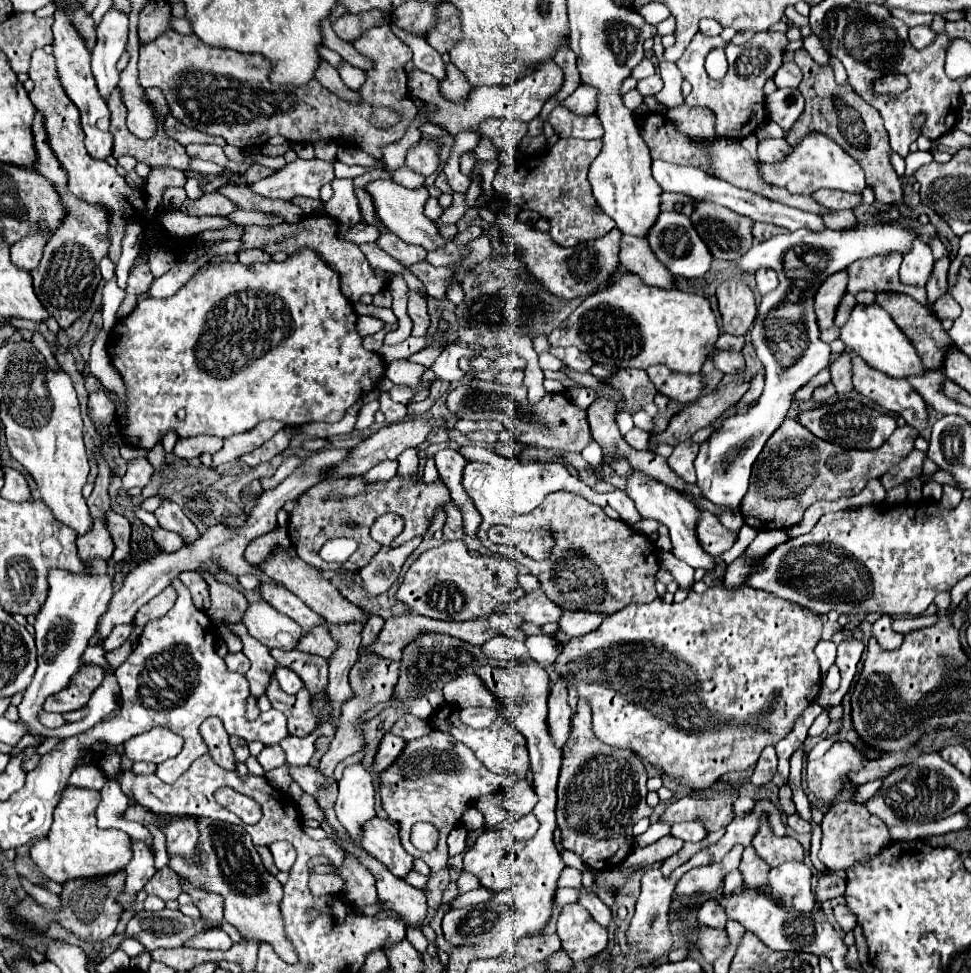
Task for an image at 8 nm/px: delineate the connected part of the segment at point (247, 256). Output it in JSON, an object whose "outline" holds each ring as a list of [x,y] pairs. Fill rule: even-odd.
{"outline":[[[245,250],[239,254],[241,264],[253,264],[253,262],[269,262],[271,254],[261,252],[261,250]]]}

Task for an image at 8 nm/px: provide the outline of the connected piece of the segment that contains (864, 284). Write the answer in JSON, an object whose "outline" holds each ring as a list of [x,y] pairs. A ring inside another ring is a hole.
{"outline":[[[891,254],[891,258],[867,258],[863,262],[855,262],[855,266],[849,266],[849,294],[859,294],[865,290],[871,290],[875,294],[879,292],[899,292],[911,296],[921,306],[927,306],[927,292],[925,288],[915,286],[903,286],[899,282],[899,264],[901,256]]]}

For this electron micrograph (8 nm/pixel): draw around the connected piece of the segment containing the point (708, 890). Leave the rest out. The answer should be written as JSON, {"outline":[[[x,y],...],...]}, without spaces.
{"outline":[[[735,846],[731,852],[727,852],[727,856],[723,858],[723,862],[719,862],[719,864],[701,866],[701,868],[693,868],[693,870],[685,872],[683,878],[677,882],[675,900],[687,900],[697,890],[703,896],[719,892],[723,888],[725,874],[731,868],[737,868],[739,866],[739,852],[743,852],[743,846]]]}

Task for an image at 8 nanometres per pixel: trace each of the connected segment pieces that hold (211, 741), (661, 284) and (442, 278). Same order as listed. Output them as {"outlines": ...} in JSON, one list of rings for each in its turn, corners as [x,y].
{"outlines":[[[[207,718],[201,726],[201,734],[203,740],[209,746],[209,754],[211,758],[225,770],[235,770],[235,756],[233,750],[229,746],[229,734],[225,732],[223,724],[219,722],[219,718]]],[[[623,236],[619,256],[621,256],[621,266],[627,272],[637,274],[647,286],[657,286],[663,290],[677,288],[675,276],[655,258],[647,240],[635,236]]],[[[421,260],[409,268],[423,284],[427,286],[427,294],[437,300],[445,300],[449,284],[455,280],[455,272],[451,268],[435,268],[427,260]]]]}

